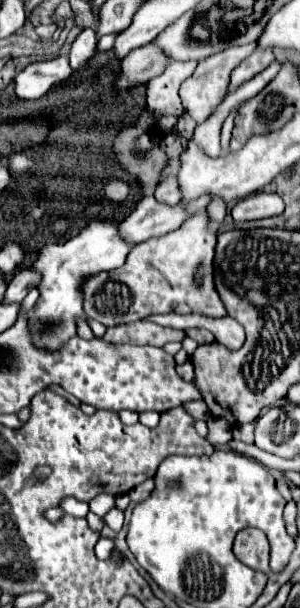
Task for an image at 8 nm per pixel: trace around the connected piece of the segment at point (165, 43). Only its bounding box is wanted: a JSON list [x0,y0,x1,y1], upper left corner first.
[155,16,217,60]

